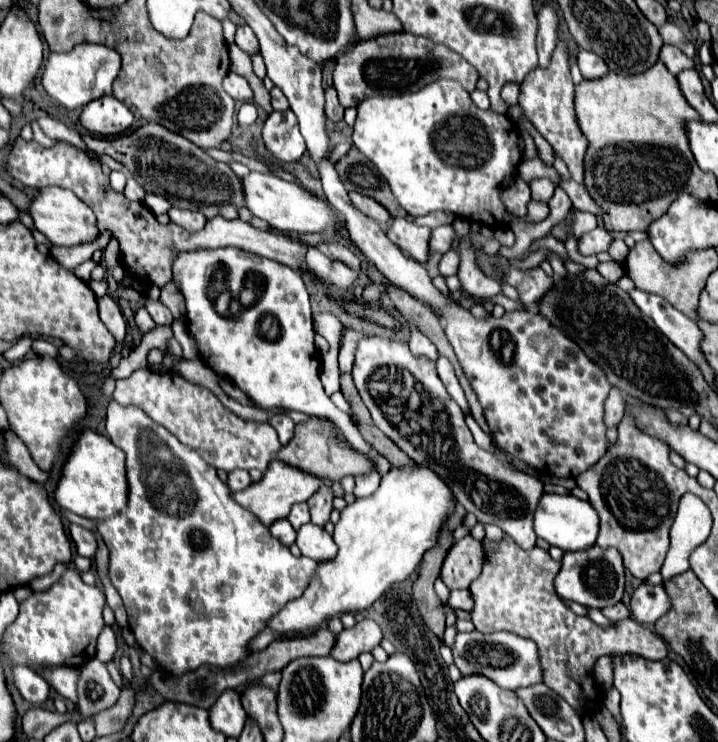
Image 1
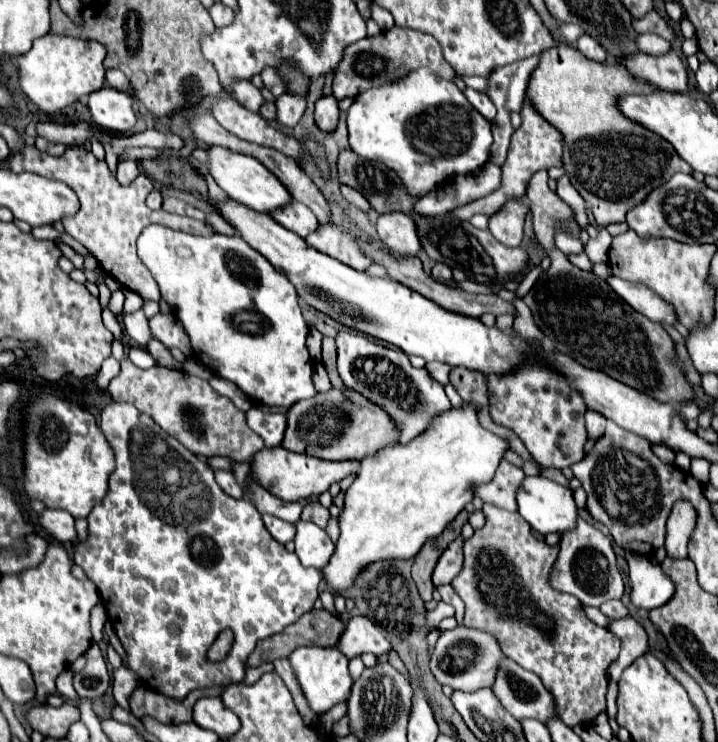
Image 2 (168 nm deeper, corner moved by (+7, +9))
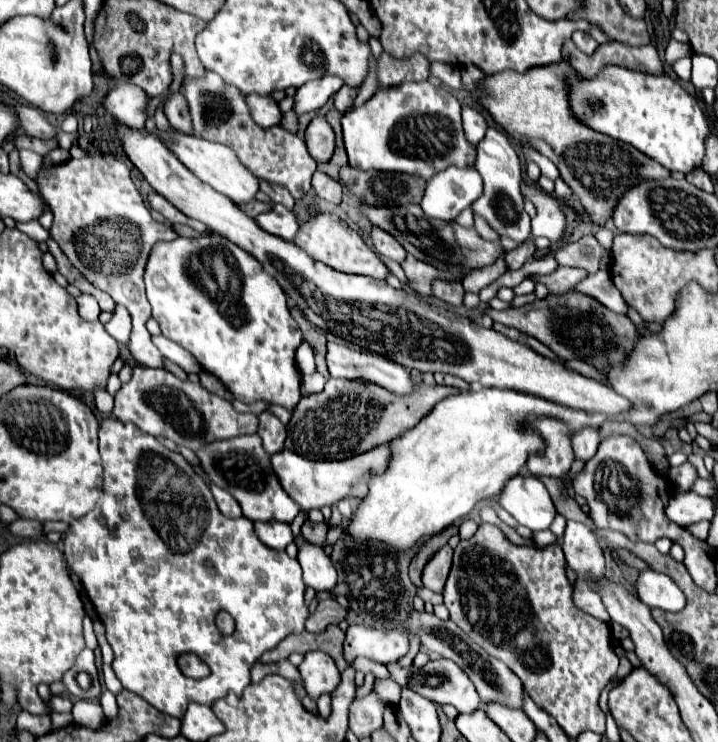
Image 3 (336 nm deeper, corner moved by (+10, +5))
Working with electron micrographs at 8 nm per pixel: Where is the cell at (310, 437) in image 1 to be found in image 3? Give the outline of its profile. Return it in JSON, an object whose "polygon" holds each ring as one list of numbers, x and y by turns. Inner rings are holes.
{"polygon":[[333,379,325,385,321,393,303,397,299,401,289,421,285,447,311,461,347,459,401,437,405,431,413,429,441,399,455,393,461,393,461,389,441,385,417,385,411,395,401,397,389,393,387,389,375,383,365,383,361,379]]}

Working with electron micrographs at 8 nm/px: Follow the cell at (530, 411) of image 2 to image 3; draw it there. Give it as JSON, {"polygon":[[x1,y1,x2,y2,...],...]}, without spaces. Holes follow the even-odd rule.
{"polygon":[[539,419,537,427,545,435,545,441,549,443,549,447,545,449,545,455,541,459,537,459,537,457,529,459,527,469,535,477,561,479,573,463,569,429,565,427,565,423,557,423,555,419]]}

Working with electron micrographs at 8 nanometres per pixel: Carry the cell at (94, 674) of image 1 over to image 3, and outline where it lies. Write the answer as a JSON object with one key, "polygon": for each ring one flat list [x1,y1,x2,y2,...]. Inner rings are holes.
{"polygon":[[85,647,77,655,75,665,63,675,63,685,77,699,97,699,101,695,99,675,91,649]]}

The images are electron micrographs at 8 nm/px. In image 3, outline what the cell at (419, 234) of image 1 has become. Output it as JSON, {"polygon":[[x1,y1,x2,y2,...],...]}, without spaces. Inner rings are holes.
{"polygon":[[375,227,371,229,371,237,373,237,373,243,375,243,377,253,381,253,383,257,393,259,393,261,397,261,397,263,401,263,401,261,407,257,405,249,403,249,391,235,385,235,385,231,381,231,379,227,377,227,377,229,375,229]]}

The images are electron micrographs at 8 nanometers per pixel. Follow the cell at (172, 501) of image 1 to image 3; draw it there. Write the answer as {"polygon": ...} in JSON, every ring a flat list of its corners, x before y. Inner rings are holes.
{"polygon":[[115,417,103,419,103,423,99,427,99,451,101,451,101,459,103,459,103,477,105,477,103,493,99,497,99,503,95,503,95,507,91,511,87,511,77,521,69,523,69,529,67,529,65,539,63,539,63,551,65,551,65,559,67,559,69,567,73,569,73,573,79,575,79,579,81,579,81,583,85,587,85,593,87,593,89,601,95,607,95,613,99,615,99,619,103,621,103,625,107,629,107,641,109,641,109,645,113,649,113,655,115,655,113,671,115,671,117,679,121,681,121,685,127,691,139,695,149,705,153,705,157,711,163,711,163,713,167,713,171,717,177,717,177,719,181,719,185,715,187,705,191,701,211,705,215,699,225,697,229,691,235,691,237,695,241,695,243,689,251,683,249,671,251,671,253,663,265,651,273,649,281,639,285,639,285,635,305,629,305,619,309,617,309,609,305,605,305,583,301,579,299,561,291,559,285,551,273,551,273,549,265,547,257,539,257,535,253,531,253,521,249,521,245,517,225,519,221,515,221,511,217,511,217,505,215,505,215,499,213,499,209,487,191,469,191,465,177,451,171,451,171,449,163,447,153,435,143,433,133,423,121,423],[219,611,227,611,233,617,235,631,231,635,223,635,217,629,215,617,217,617],[181,653,199,655,209,665,211,675,205,677,205,679,189,679,189,677,185,677,177,667,177,657]]}

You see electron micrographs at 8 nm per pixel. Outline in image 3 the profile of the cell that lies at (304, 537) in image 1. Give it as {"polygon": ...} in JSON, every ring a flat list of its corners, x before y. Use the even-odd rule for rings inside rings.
{"polygon":[[303,543,299,547,297,559,303,567,303,581,307,587,313,587,319,593,319,591,331,591,337,585,337,571,321,547]]}

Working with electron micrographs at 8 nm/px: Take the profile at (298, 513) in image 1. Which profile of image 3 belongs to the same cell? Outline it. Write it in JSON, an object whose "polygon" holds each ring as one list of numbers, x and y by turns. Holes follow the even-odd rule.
{"polygon":[[241,435,225,441,205,443,201,449,195,451,195,455,199,459,201,469,209,475,211,483,229,491,241,505,243,515,247,519,251,521,277,519,283,523,291,523,297,517,299,507,297,503,293,503,293,499,289,499,281,483,277,481,277,475,271,467,271,457,263,453,259,435]]}

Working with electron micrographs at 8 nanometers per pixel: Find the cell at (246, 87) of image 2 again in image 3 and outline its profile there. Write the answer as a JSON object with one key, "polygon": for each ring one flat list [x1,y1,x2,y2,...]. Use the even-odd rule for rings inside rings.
{"polygon":[[249,95,247,97,247,103,249,103,249,111,253,115,253,119,263,127,263,129,269,129,269,127,275,127,281,123,281,109,279,109,279,103,273,99,273,97,263,97,263,95]]}

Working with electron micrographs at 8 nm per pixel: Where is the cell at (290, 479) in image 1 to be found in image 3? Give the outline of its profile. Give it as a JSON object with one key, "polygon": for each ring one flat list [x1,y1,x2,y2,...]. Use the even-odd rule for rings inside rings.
{"polygon":[[389,443,375,447,373,451,367,451,365,455,357,455,353,459,343,459,343,461,309,461,289,449,283,449,281,453,271,457,271,463,275,463,275,473,277,473,283,489,305,511,321,509,325,505,335,505,345,497,363,499,369,491,369,487,367,487,369,475,383,473,389,467,389,461,391,461]]}

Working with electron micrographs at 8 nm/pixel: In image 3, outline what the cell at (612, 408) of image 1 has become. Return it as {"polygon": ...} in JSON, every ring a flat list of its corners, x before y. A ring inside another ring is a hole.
{"polygon":[[591,429,581,431,581,435,575,435,571,439,575,459,581,459,581,461,589,461,595,455,597,445,599,445,599,431,591,431]]}

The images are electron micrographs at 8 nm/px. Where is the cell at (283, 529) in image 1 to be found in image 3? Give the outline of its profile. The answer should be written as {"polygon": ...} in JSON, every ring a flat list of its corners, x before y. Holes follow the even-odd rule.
{"polygon":[[275,519,273,521,257,521,255,533,261,543,265,543,271,549,279,549,279,551,283,551,293,541,289,523,281,523]]}

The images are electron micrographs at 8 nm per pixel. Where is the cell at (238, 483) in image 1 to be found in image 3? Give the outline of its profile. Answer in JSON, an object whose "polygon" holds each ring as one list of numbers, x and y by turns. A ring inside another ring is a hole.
{"polygon":[[211,487,211,493,213,493,215,501,217,501,219,511,221,511,225,517,239,517,239,515,241,515,239,503,237,503,227,491,223,491,223,489,219,489,219,487]]}

